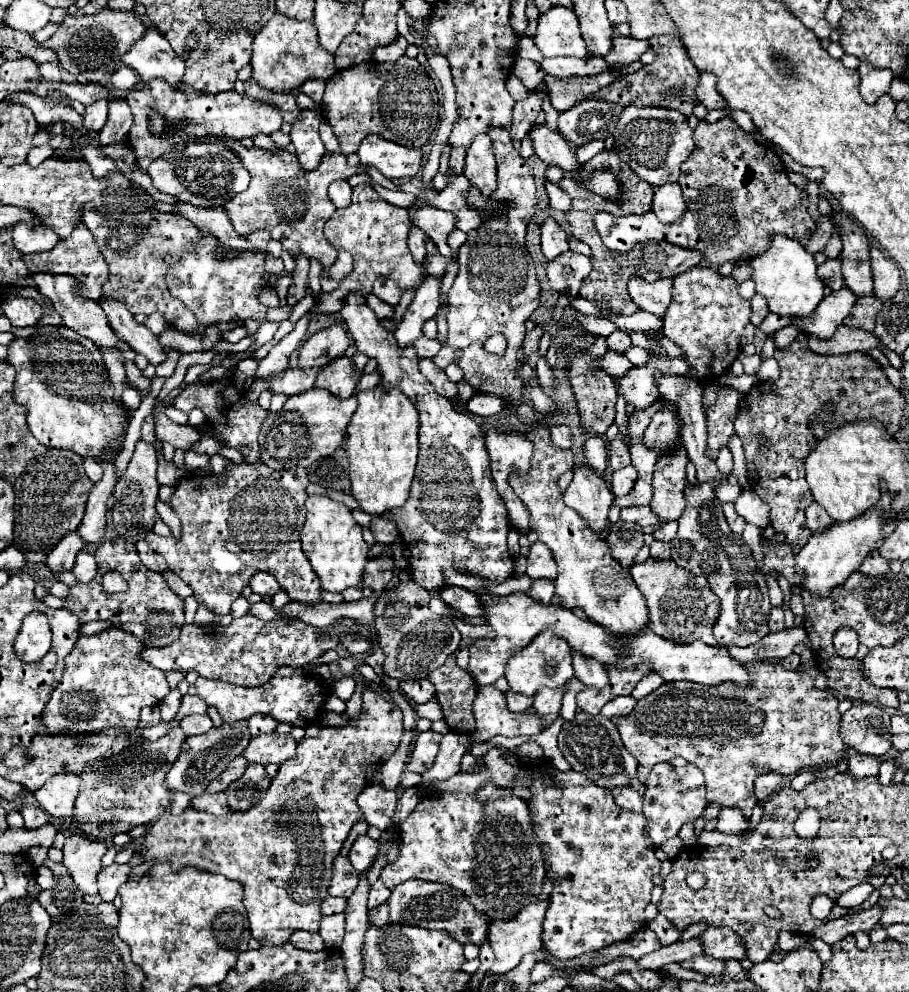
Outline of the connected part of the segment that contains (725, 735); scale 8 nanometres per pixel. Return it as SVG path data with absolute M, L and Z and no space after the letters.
M753 662L747 664L747 670L753 678L753 686L701 686L695 682L665 682L659 690L641 698L631 714L611 718L617 726L621 740L629 754L637 760L637 776L647 776L657 762L681 756L687 762L695 764L705 774L707 800L719 802L721 806L739 808L745 818L751 816L755 806L753 782L757 776L767 772L779 772L783 776L799 774L803 770L839 764L845 758L847 746L839 736L841 714L837 710L837 696L831 690L819 690L813 686L813 680L807 672L799 674L797 670L785 670L777 662Z

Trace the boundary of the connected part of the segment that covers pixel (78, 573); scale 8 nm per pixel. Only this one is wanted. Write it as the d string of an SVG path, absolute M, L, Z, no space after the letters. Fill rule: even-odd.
M81 550L81 554L77 554L77 562L73 566L73 574L75 574L77 582L91 582L95 578L97 562L95 562L91 552Z

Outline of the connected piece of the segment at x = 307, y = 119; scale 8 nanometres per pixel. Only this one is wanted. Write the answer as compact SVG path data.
M301 110L299 118L291 124L291 142L297 148L297 160L303 170L313 170L319 166L323 154L327 152L319 138L321 112Z

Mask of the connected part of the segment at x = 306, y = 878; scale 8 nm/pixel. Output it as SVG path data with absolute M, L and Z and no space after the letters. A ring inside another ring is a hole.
M365 686L361 696L361 712L355 718L343 714L347 724L327 726L319 736L303 736L297 746L297 758L291 758L279 766L279 774L271 780L265 798L245 812L233 812L225 818L213 818L211 814L201 814L199 810L187 808L187 812L173 816L165 812L155 824L149 826L143 842L143 860L171 862L171 868L181 870L187 866L217 872L243 884L245 908L251 922L251 936L263 946L285 944L295 930L317 932L321 922L321 902L327 896L331 882L333 858L339 854L353 824L363 820L357 806L357 794L369 784L365 776L365 766L383 764L393 756L403 736L403 716L401 710L385 700L377 690Z

